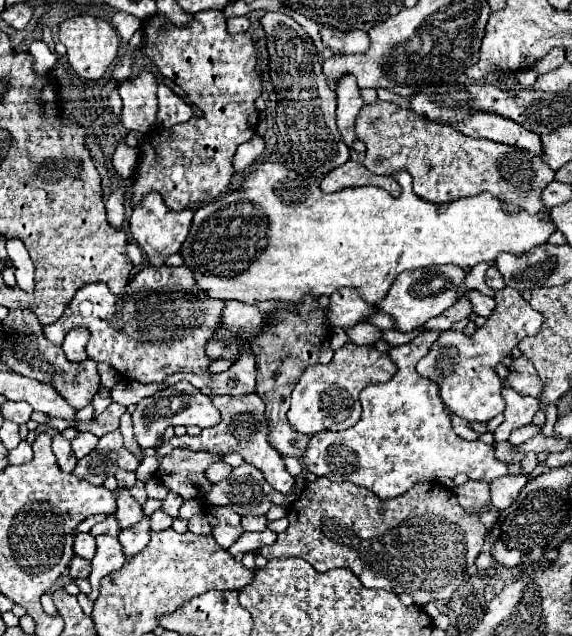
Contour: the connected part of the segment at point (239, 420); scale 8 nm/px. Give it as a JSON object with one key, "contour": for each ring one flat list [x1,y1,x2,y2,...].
{"contour":[[241,395,241,397,213,397,213,405,219,407,221,411,221,423,211,427,211,429,203,429,199,437,173,437,165,443,161,443,157,447,157,457,167,455,169,451,173,451,175,447,187,447,193,451,211,451,211,453,221,453,225,455,227,451,237,451,245,463,255,465,263,477,267,479,267,483,271,487,275,487,279,493,289,493,295,485,295,479,287,473,283,457,269,445,267,441,267,419,265,419,265,403,261,401,259,395]]}

